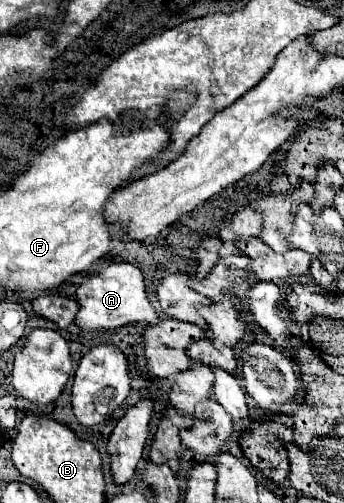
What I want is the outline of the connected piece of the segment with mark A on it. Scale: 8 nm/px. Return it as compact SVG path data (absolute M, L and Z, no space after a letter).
M111 263L107 269L99 271L97 275L93 275L85 283L81 283L73 297L79 303L75 325L85 331L89 331L89 329L115 329L115 327L135 323L135 321L155 323L159 319L147 299L143 271L131 263Z

